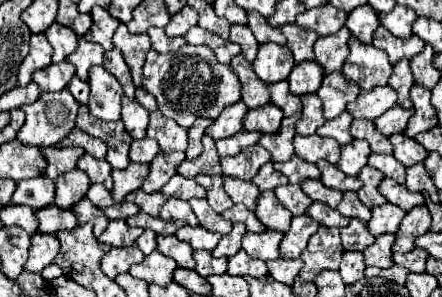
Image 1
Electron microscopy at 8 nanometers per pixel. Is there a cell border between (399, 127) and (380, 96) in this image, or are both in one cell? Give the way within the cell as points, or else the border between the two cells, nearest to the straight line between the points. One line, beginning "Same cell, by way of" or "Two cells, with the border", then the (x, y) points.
Two cells, with the border (374, 120), (377, 119), (377, 117), (383, 115), (385, 111), (391, 109), (391, 107), (395, 107), (395, 105), (398, 104)

